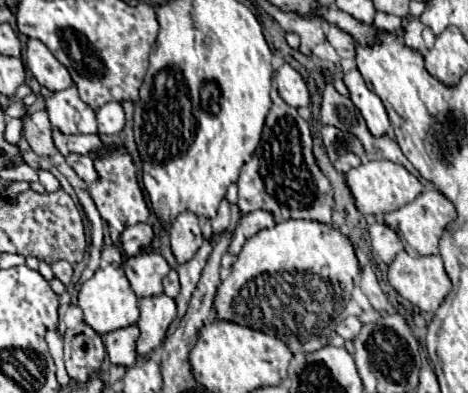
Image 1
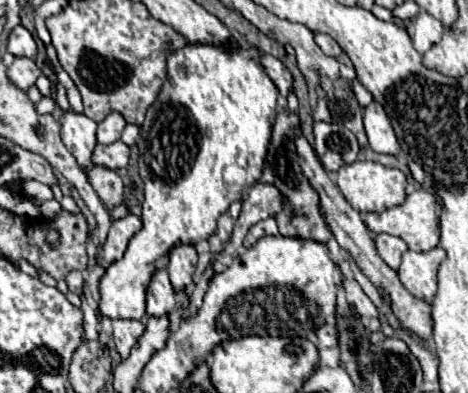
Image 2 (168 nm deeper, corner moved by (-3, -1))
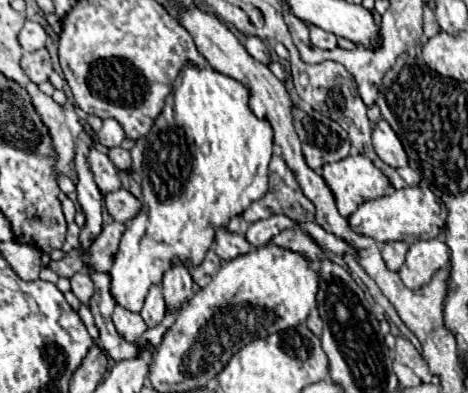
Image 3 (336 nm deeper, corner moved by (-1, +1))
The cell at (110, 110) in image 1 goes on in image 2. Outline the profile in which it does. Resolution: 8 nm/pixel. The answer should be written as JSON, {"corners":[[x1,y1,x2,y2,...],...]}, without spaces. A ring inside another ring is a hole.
{"corners":[[110,112,100,124,98,124,98,142,100,144,110,144,120,140,120,134,126,126,126,120,118,112]]}

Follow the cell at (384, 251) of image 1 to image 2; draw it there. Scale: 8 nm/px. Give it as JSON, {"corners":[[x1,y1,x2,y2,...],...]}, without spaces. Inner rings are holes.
{"corners":[[378,234,374,238,376,242,376,250,380,254,380,258,392,268,392,270,398,270,400,266,400,256,406,252,406,242,402,242,400,238,396,236,390,236,390,234]]}

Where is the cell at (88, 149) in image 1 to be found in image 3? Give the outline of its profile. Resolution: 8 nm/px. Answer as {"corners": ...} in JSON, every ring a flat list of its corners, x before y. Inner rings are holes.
{"corners":[[112,148,110,150,110,160,116,164,118,170,124,170,124,172,132,170,132,156,124,148]]}

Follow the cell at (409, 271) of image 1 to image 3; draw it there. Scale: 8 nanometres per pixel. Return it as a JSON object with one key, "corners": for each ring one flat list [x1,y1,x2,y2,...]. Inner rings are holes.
{"corners":[[440,238,414,242,406,254,400,278,410,290,418,290,424,284,428,284,434,272,440,266,448,264,448,260,450,260,450,248]]}

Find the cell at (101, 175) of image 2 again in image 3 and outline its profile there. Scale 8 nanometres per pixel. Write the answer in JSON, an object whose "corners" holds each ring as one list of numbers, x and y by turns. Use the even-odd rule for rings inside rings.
{"corners":[[120,188,116,192,110,192,106,194,106,208,110,212,110,216,116,220,116,222,130,222,142,208,142,202,128,190]]}

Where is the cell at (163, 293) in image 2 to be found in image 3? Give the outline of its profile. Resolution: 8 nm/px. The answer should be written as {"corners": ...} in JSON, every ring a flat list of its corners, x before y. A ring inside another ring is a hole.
{"corners":[[152,286,148,296,146,296,146,302,144,302,144,308,140,310,140,316,144,318,146,326,148,328,154,328,162,322,166,314,166,306,164,306,164,296,162,296,162,288,160,286]]}

